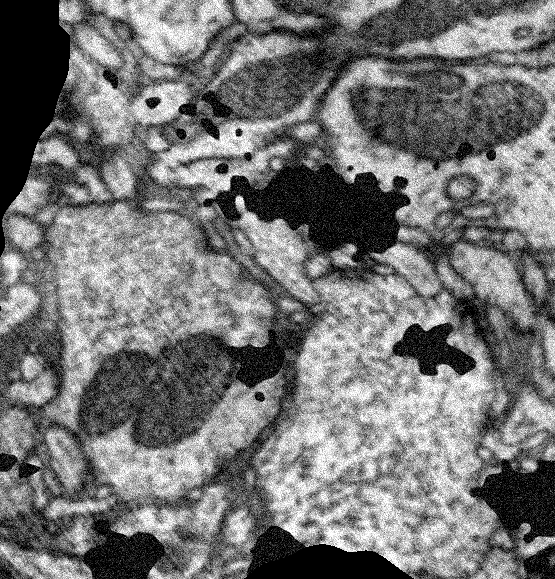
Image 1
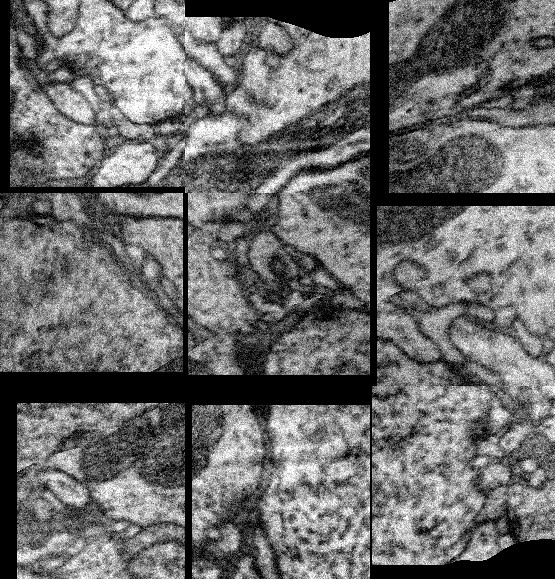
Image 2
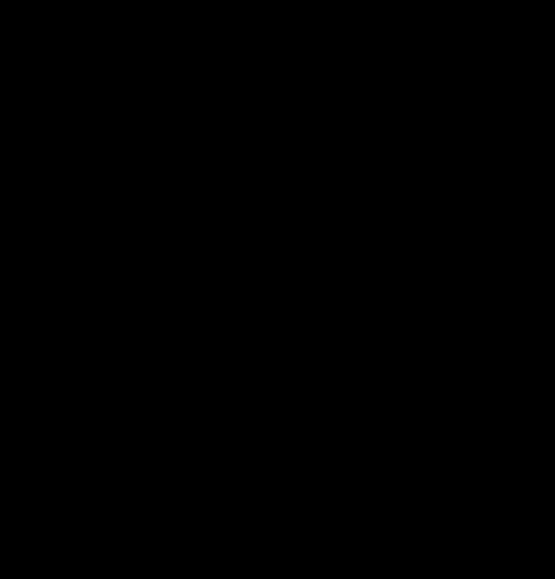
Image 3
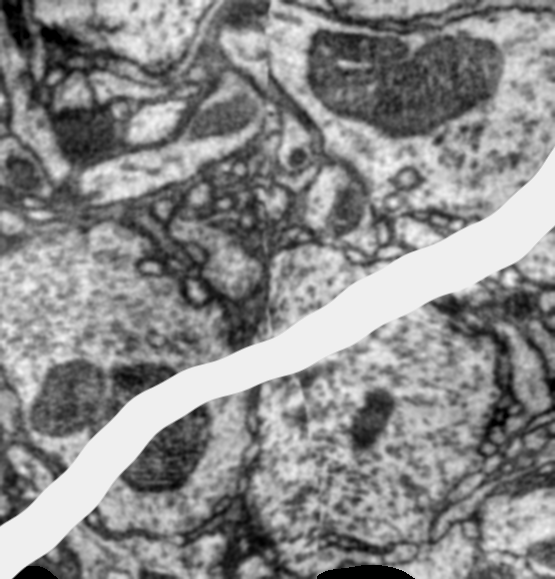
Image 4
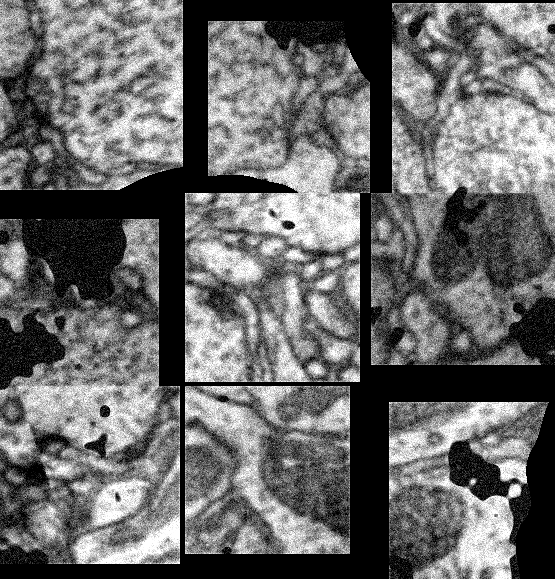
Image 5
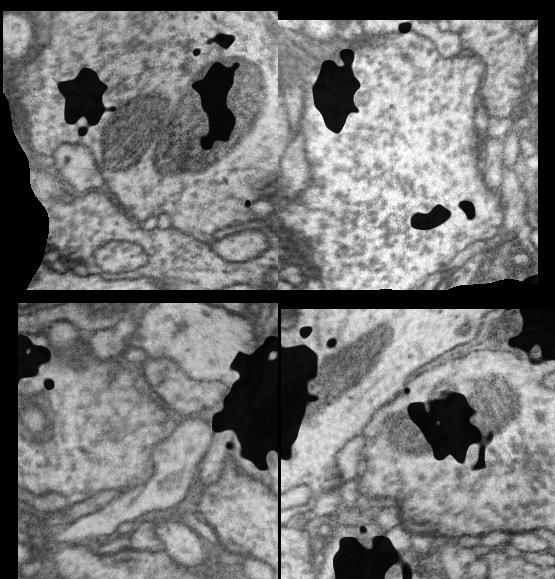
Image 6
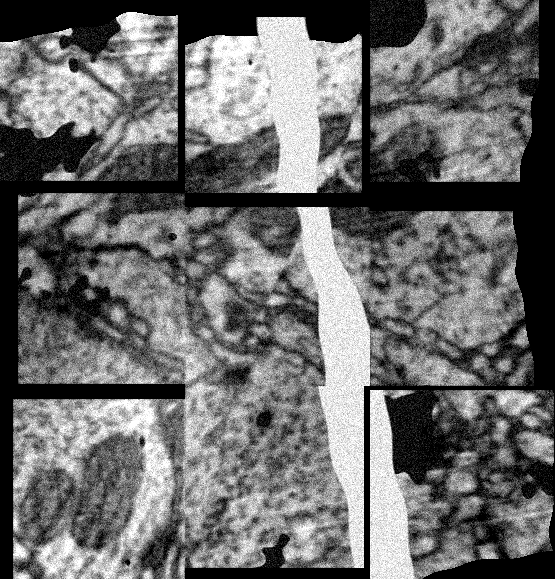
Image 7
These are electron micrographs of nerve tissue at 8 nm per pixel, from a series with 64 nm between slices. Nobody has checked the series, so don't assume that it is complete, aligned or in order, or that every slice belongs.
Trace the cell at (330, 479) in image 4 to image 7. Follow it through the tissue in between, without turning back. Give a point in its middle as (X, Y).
(265, 431)

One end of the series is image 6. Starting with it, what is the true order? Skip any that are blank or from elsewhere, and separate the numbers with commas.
6, 7, 2, 1, 5, 4

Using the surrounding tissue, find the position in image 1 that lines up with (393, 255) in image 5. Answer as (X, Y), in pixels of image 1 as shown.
(41, 395)

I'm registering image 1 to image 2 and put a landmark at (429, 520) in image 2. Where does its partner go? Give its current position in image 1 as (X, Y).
(446, 526)

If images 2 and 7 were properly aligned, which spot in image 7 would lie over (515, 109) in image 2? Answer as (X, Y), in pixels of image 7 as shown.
(461, 84)

